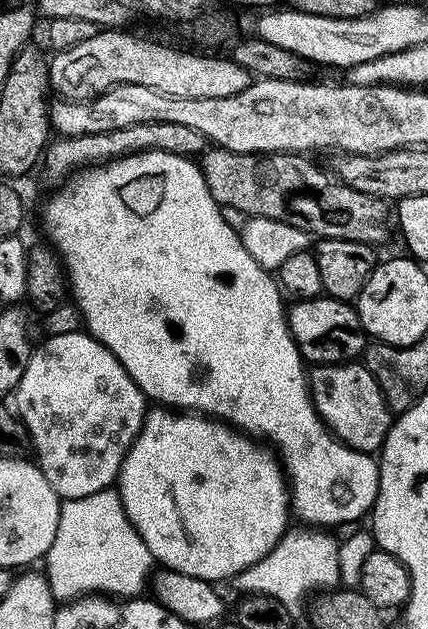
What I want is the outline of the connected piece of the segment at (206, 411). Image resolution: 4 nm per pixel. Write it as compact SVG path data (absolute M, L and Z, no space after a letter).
M134 152L132 156L120 156L117 160L100 162L76 171L70 177L71 184L64 183L55 196L47 200L43 208L43 224L47 227L46 239L50 247L59 253L63 267L67 270L67 283L73 303L83 316L83 328L88 336L101 342L125 366L129 378L143 392L148 401L172 410L182 410L187 414L202 414L230 424L232 428L242 430L252 438L258 438L273 446L281 461L289 481L289 495L294 515L300 516L307 526L338 526L351 521L359 522L370 513L375 505L379 489L379 465L374 455L353 450L342 444L334 434L323 425L323 420L314 408L307 406L311 402L311 392L307 389L307 373L303 355L291 337L287 325L284 293L276 277L268 269L253 262L249 250L245 250L242 235L221 218L221 207L213 200L203 177L203 169L194 159L177 152Z

